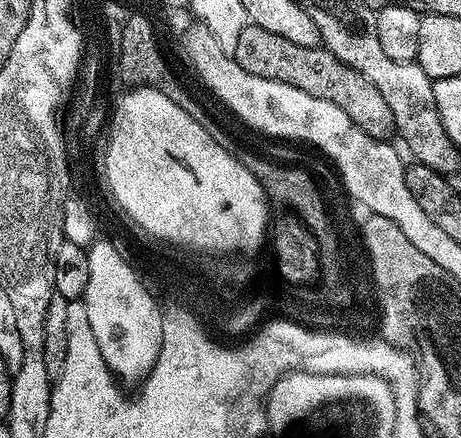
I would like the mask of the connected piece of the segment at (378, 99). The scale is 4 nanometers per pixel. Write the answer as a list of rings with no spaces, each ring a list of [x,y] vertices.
[[[249,22],[239,36],[239,42],[236,43],[232,57],[239,62],[239,66],[243,66],[243,70],[259,78],[271,78],[284,84],[290,84],[315,98],[323,98],[323,102],[331,102],[331,106],[339,106],[339,110],[343,110],[343,114],[347,114],[347,118],[351,118],[351,122],[355,122],[355,126],[359,126],[359,130],[363,130],[371,138],[388,141],[389,135],[391,137],[394,135],[391,106],[387,106],[383,94],[379,94],[379,90],[375,90],[375,86],[371,86],[371,82],[367,82],[367,78],[363,78],[361,72],[339,62],[339,58],[335,58],[335,54],[331,54],[324,46],[315,48],[299,46],[279,34],[271,34],[271,30],[263,30],[263,26]]]

